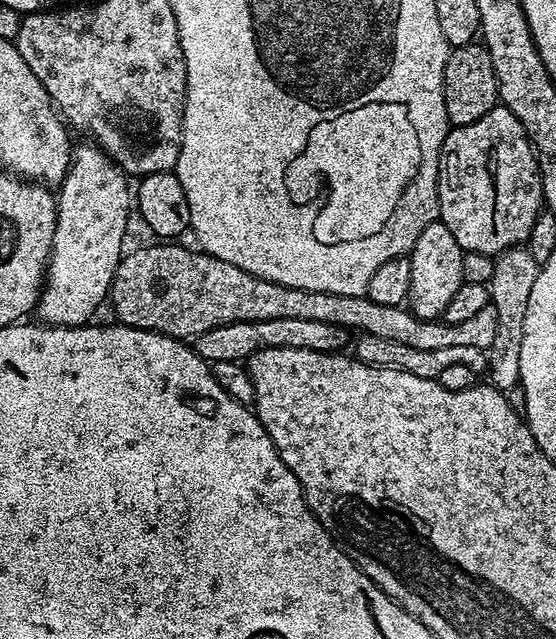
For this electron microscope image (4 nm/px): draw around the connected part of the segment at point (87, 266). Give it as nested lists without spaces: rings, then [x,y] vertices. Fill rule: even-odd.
[[[88,142],[81,148],[73,147],[70,156],[68,170],[58,184],[56,229],[38,301],[39,319],[58,328],[87,325],[96,307],[109,299],[112,279],[125,251],[128,208],[130,212],[129,181],[107,156]]]

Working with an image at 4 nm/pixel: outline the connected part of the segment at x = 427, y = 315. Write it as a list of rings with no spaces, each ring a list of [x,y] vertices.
[[[433,222],[420,231],[408,260],[410,286],[406,304],[412,315],[419,320],[438,320],[443,317],[446,306],[450,306],[450,298],[454,298],[464,279],[463,257],[464,252],[445,224]]]

